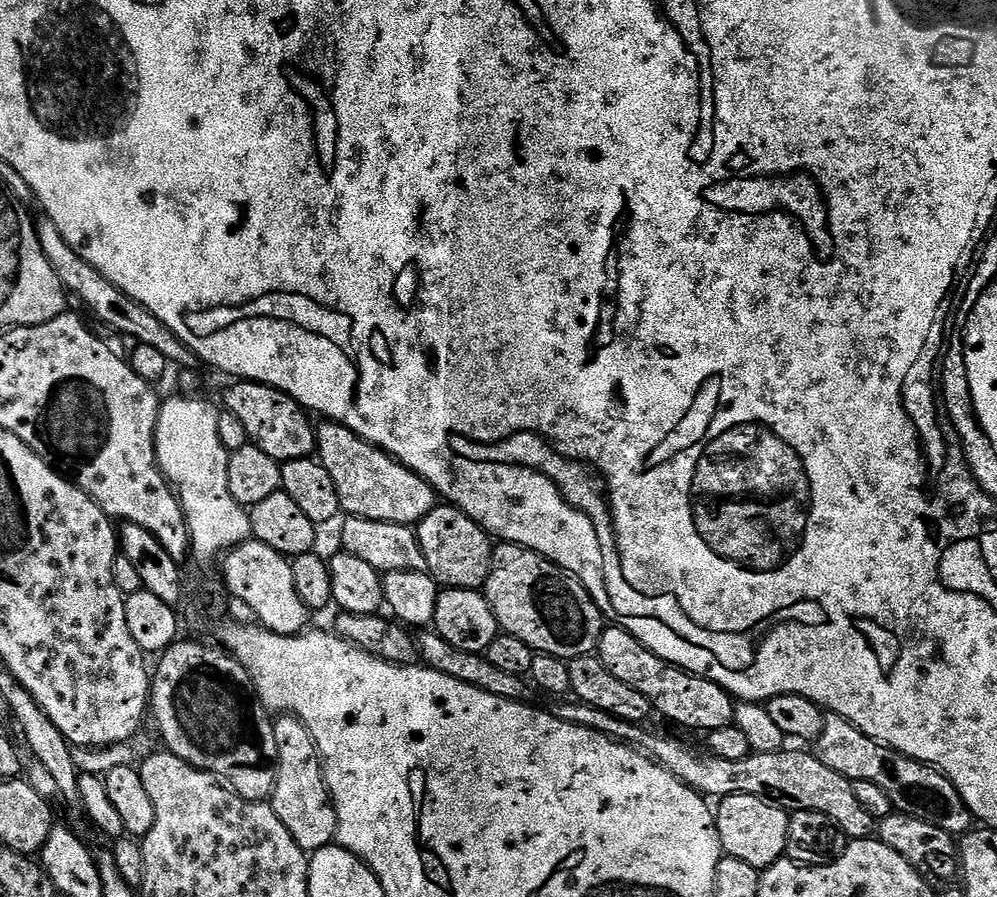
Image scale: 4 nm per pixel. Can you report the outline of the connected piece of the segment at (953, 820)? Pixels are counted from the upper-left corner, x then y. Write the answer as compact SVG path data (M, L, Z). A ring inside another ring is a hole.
M832 714L825 719L822 734L814 741L814 754L830 770L838 770L850 781L865 780L878 786L895 790L901 788L904 792L917 792L928 800L933 800L944 811L946 827L953 834L964 834L973 827L974 817L964 805L964 800L958 794L954 782L946 778L944 773L933 768L931 764L919 764L909 756L895 752L893 748L885 748L877 740L871 740L862 730L858 730L849 720L844 720Z

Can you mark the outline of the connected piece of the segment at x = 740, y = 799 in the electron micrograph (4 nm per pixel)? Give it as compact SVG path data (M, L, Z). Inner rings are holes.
M726 796L715 809L716 829L721 849L758 870L772 867L788 851L789 813L779 804L770 804L757 796Z

